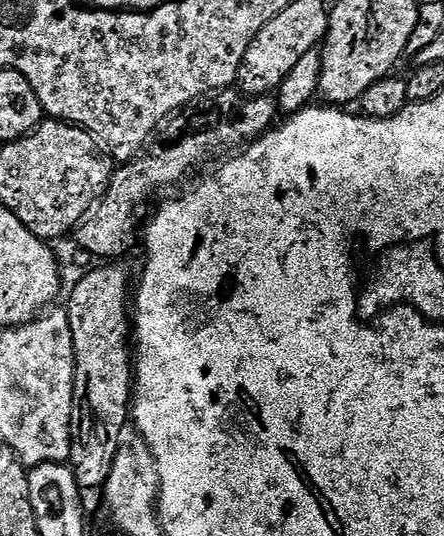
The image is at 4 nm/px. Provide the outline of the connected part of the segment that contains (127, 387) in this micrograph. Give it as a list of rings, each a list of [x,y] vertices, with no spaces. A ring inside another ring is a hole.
[[[99,264],[91,268],[82,275],[83,278],[71,290],[71,299],[65,303],[67,319],[69,320],[69,328],[73,332],[73,352],[75,353],[75,379],[73,380],[73,416],[71,417],[71,457],[69,459],[69,467],[76,482],[83,492],[95,490],[102,491],[103,486],[109,480],[109,472],[113,472],[113,464],[115,457],[119,454],[119,447],[124,441],[123,429],[128,429],[129,415],[131,412],[131,404],[133,401],[133,358],[129,353],[129,343],[133,338],[133,318],[129,313],[129,286],[127,290],[127,274],[119,267],[119,264]]]

